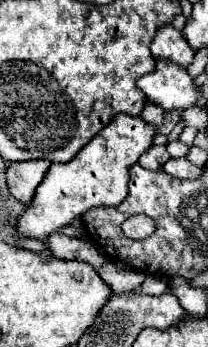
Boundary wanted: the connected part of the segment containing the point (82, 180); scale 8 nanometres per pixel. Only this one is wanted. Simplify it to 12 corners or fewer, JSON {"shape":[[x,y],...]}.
{"shape":[[114,117],[68,165],[52,163],[16,223],[44,239],[128,195],[156,129]]}

